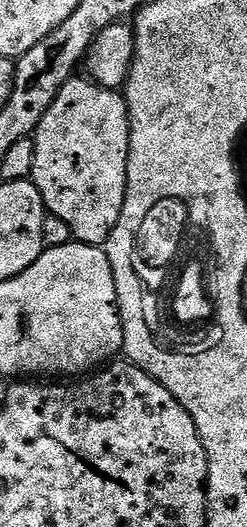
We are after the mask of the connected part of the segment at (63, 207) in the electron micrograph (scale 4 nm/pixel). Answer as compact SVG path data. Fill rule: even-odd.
M93 78L69 80L56 102L48 108L48 114L44 114L32 139L36 146L36 162L32 162L29 179L34 181L36 190L40 190L47 213L61 218L77 243L105 245L116 222L120 222L120 210L124 210L130 153L130 111L125 95L102 87Z

